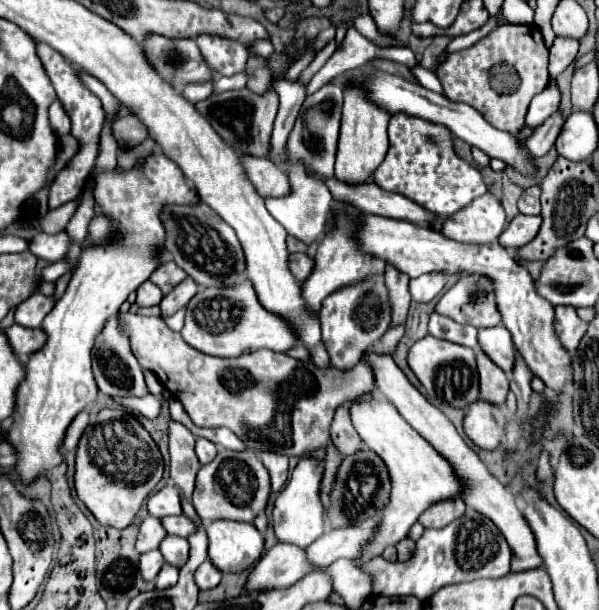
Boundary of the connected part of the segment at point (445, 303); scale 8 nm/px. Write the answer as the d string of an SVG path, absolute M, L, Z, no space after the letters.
M463 276L459 282L443 294L435 312L453 318L461 324L475 328L489 328L501 324L491 284L481 276Z

